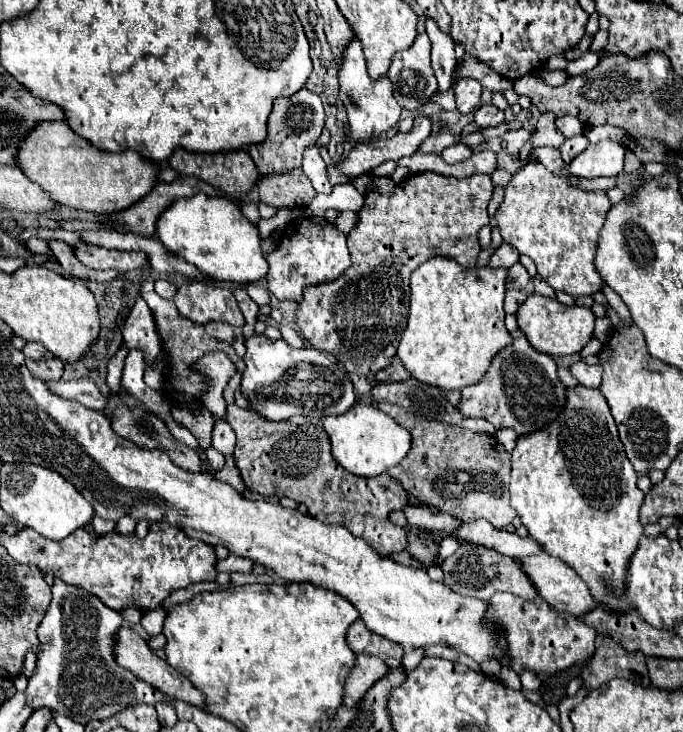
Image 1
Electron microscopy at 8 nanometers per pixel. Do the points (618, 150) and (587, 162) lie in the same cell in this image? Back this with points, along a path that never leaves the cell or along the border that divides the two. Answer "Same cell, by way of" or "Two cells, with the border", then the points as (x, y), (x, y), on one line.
Same cell, by way of (600, 155)

